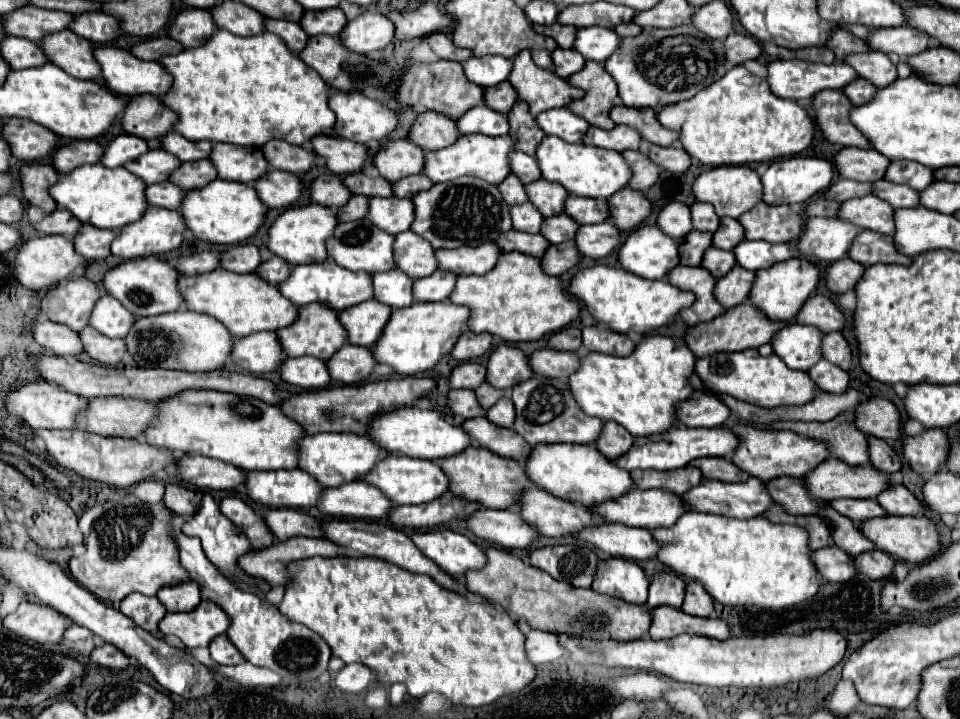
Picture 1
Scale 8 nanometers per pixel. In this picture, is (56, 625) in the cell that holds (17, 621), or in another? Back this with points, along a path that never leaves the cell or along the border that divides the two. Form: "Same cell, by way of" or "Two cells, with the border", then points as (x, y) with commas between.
Same cell, by way of (37, 626)

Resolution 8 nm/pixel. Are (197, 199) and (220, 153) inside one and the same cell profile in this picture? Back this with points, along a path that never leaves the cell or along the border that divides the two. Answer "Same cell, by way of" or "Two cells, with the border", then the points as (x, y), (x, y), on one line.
Two cells, with the border (217, 178), (254, 185)

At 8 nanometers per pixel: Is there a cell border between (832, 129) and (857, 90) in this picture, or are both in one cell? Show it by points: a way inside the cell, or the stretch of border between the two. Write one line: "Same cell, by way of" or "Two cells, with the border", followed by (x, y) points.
Two cells, with the border (842, 90), (843, 94), (847, 96), (847, 98), (853, 103), (854, 107)

